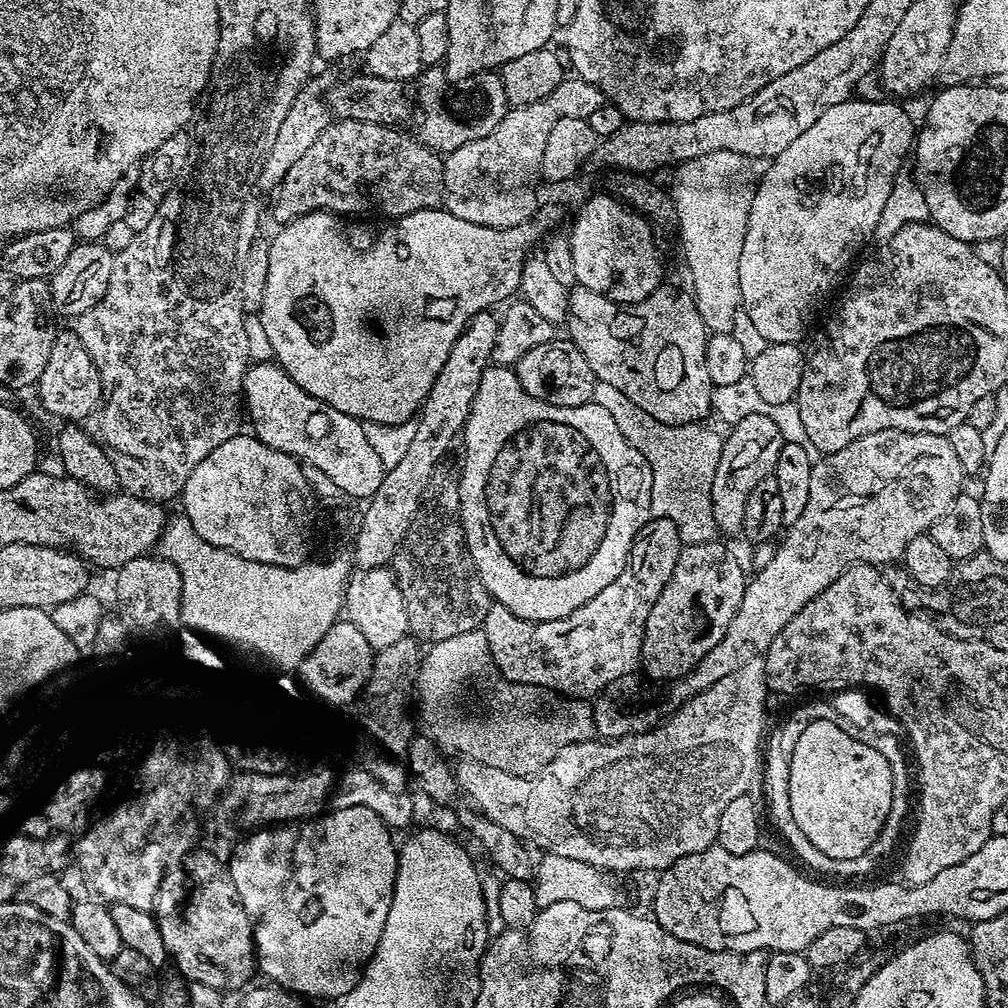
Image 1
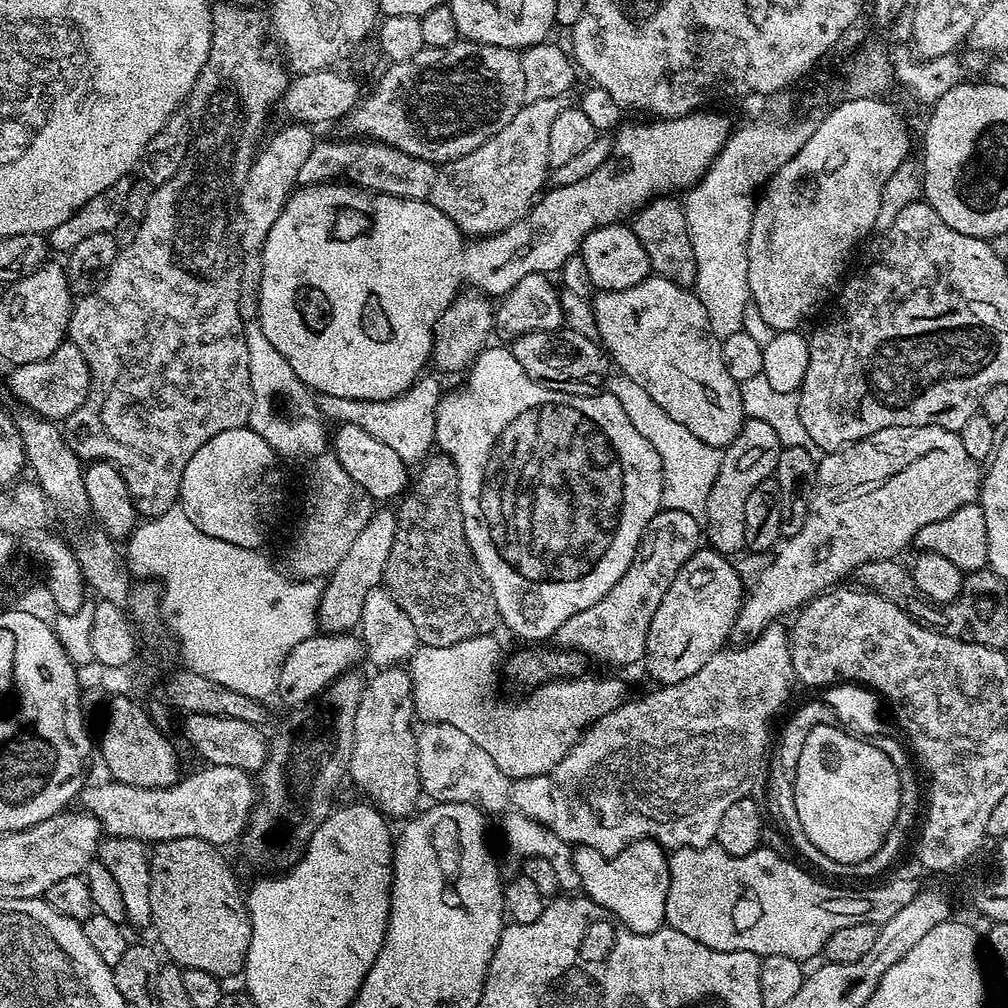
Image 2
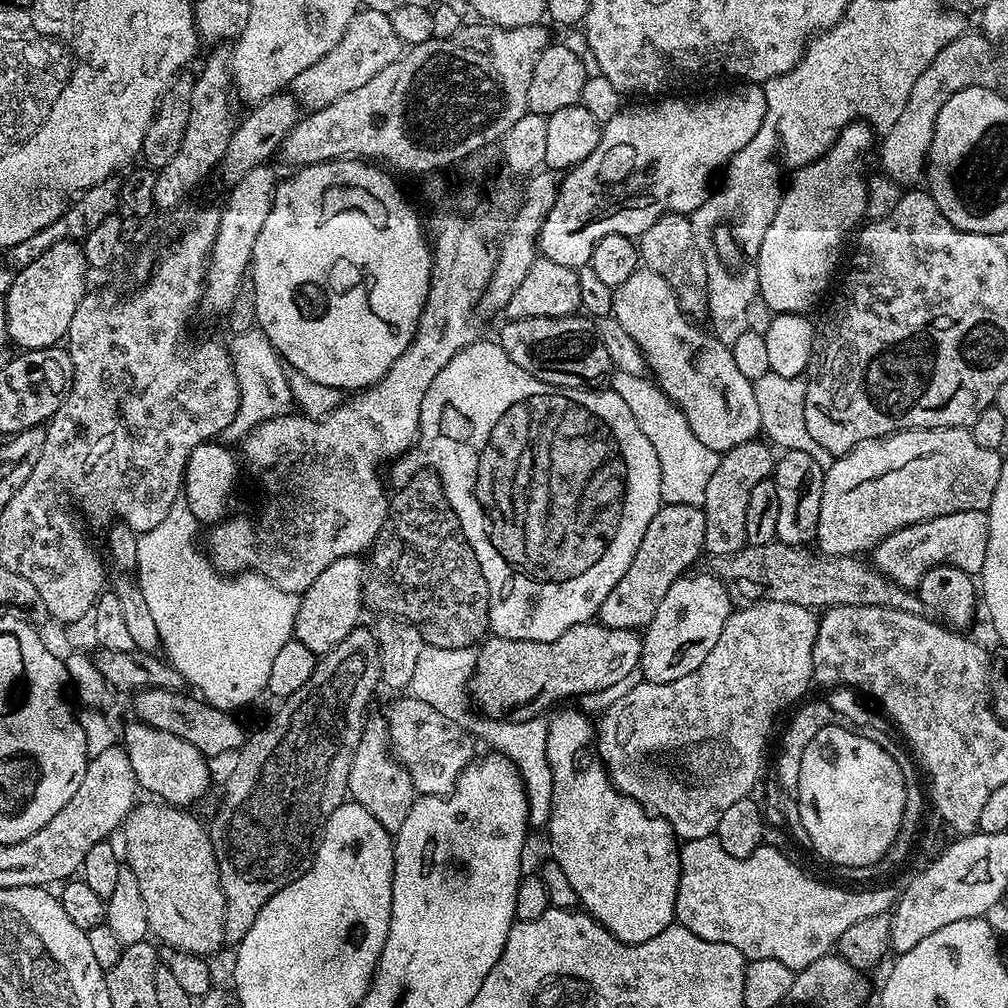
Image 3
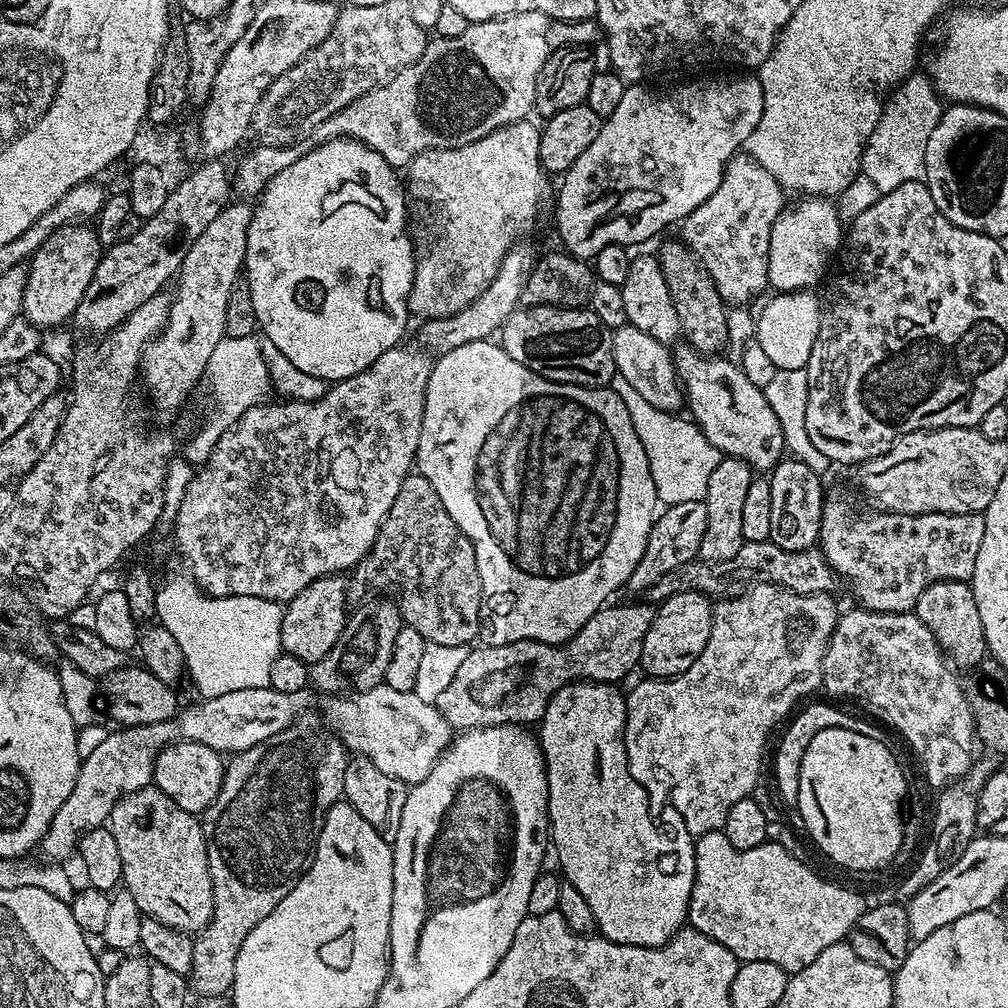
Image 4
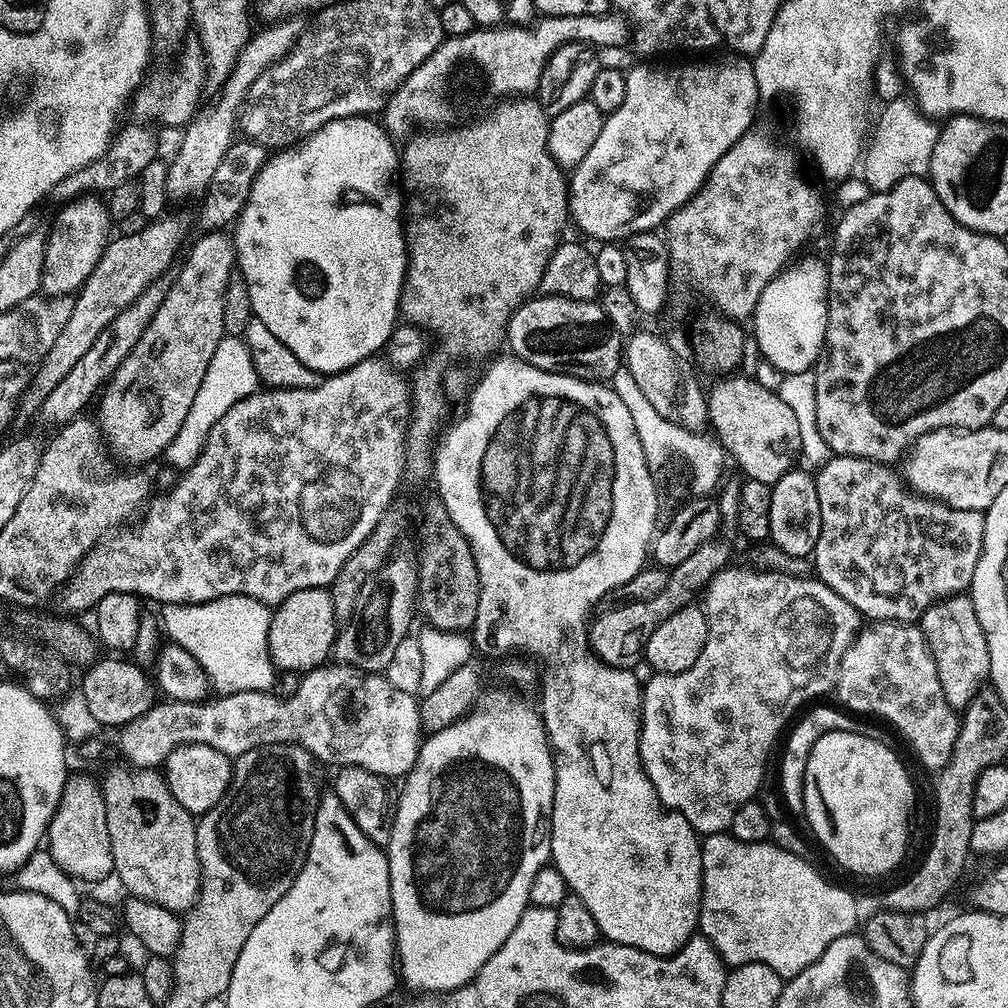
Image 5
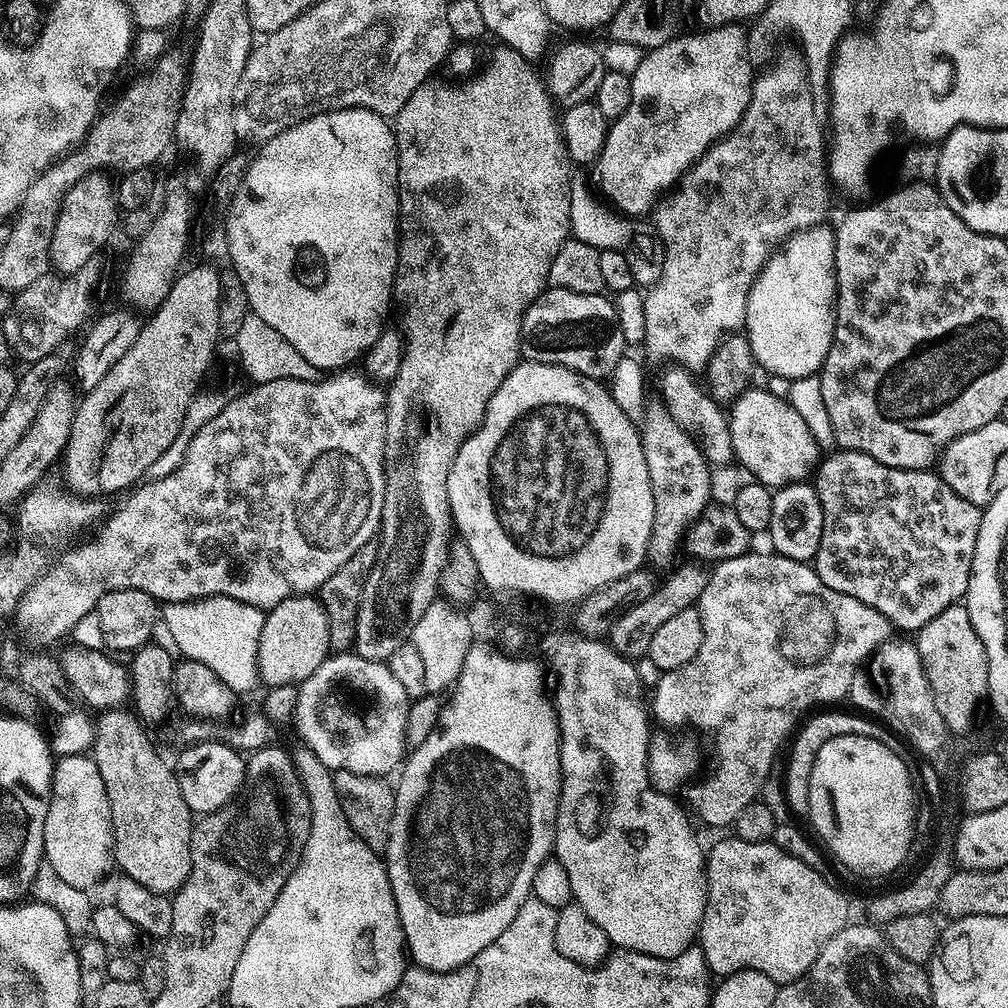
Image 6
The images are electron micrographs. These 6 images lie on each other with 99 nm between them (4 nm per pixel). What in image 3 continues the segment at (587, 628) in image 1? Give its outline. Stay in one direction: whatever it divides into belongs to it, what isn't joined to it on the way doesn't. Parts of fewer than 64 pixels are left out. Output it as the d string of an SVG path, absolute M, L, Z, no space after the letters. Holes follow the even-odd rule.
M665 503L658 514L650 518L650 526L646 526L646 534L642 534L642 543L638 545L638 554L634 554L634 562L630 562L630 570L626 570L618 586L606 594L598 613L599 623L608 628L647 628L658 610L658 602L666 598L666 590L670 590L670 586L674 586L674 582L702 556L705 534L703 507Z

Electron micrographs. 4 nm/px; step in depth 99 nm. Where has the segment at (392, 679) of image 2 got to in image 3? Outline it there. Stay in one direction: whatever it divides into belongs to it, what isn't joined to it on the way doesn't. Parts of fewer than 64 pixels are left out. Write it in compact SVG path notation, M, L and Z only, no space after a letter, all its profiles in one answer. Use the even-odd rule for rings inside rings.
M383 715L376 716L364 725L364 733L358 742L358 750L354 750L354 762L350 762L350 778L348 779L348 796L362 810L367 810L382 826L382 830L395 834L402 830L402 822L406 822L406 814L410 814L410 806L418 799L418 793L410 774L397 762L390 751L388 742L388 723Z

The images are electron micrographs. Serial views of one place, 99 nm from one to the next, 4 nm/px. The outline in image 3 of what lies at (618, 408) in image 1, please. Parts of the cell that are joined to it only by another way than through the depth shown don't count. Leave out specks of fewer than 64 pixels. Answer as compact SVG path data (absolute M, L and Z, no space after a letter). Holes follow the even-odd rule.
M613 371L610 388L618 394L622 402L626 402L628 415L634 418L637 429L645 434L654 446L662 478L661 499L667 504L701 507L705 500L706 485L710 475L717 469L721 455L699 442L680 408L668 399L661 388L647 380L649 379L645 375L635 376Z

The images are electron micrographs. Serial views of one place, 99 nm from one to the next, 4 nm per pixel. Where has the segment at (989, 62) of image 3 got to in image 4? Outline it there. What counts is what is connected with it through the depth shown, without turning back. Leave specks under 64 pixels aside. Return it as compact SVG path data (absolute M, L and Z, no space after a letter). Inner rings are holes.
M914 72L893 89L885 101L883 114L880 115L874 134L865 145L861 160L861 173L864 178L868 178L877 193L883 194L897 189L904 182L924 180L926 146L929 144L929 138L933 136L934 126L940 121L943 111L943 101L925 73Z

